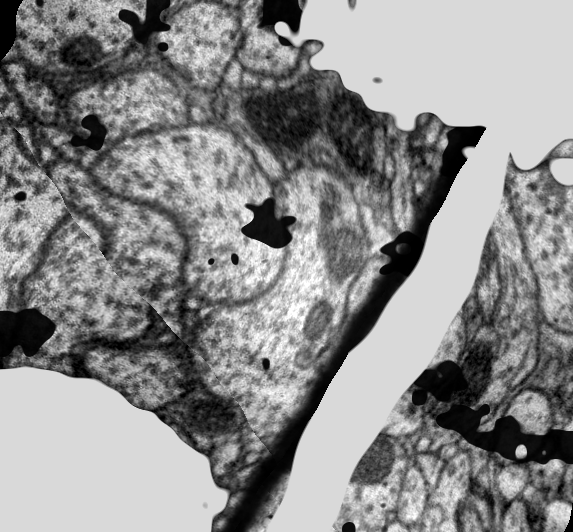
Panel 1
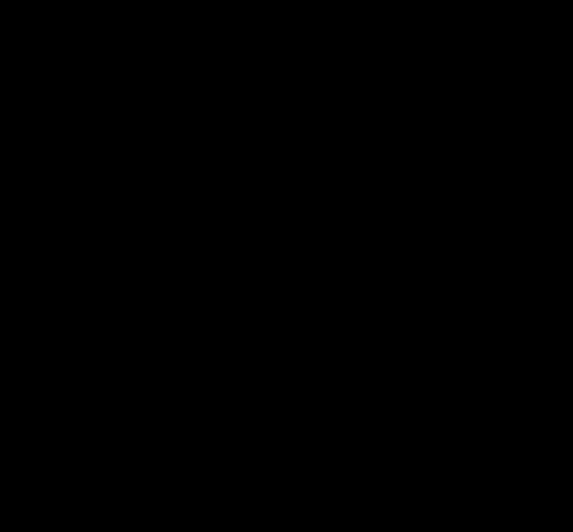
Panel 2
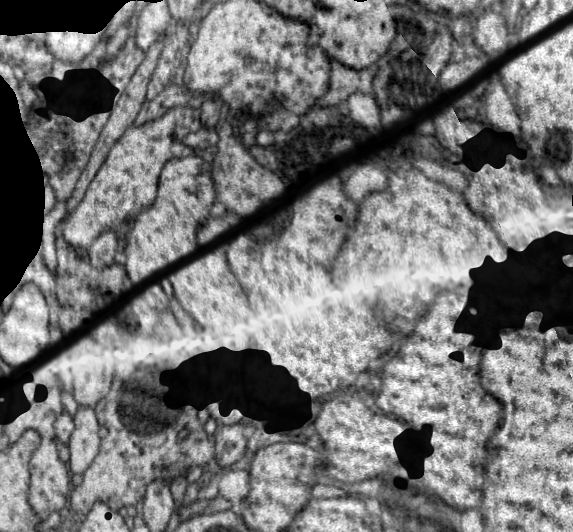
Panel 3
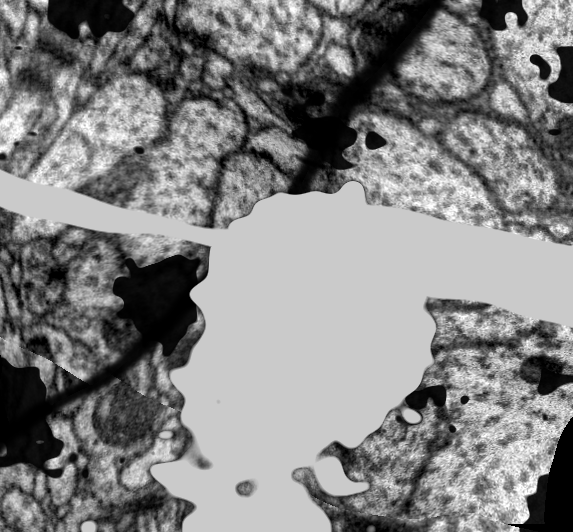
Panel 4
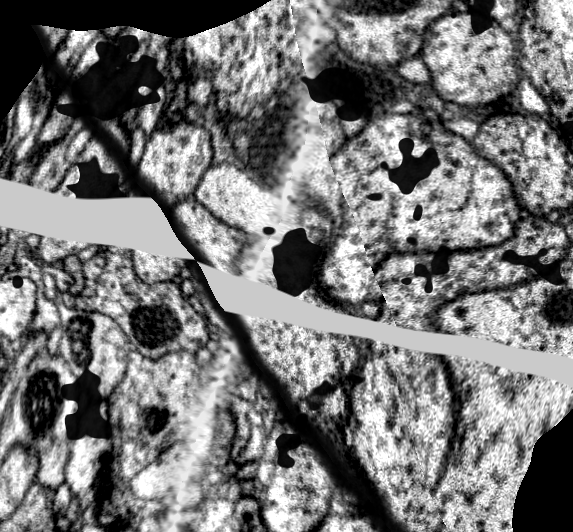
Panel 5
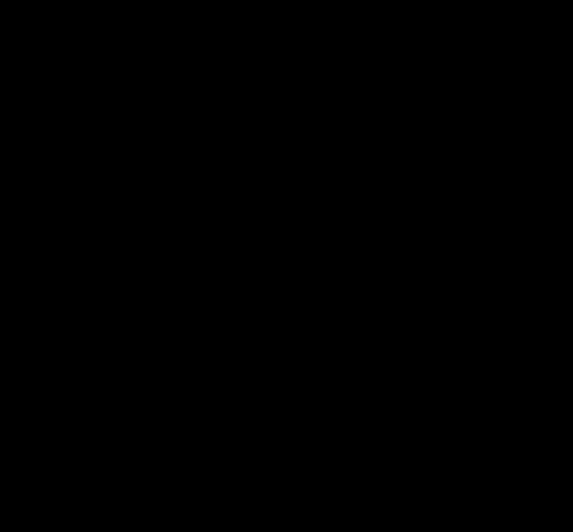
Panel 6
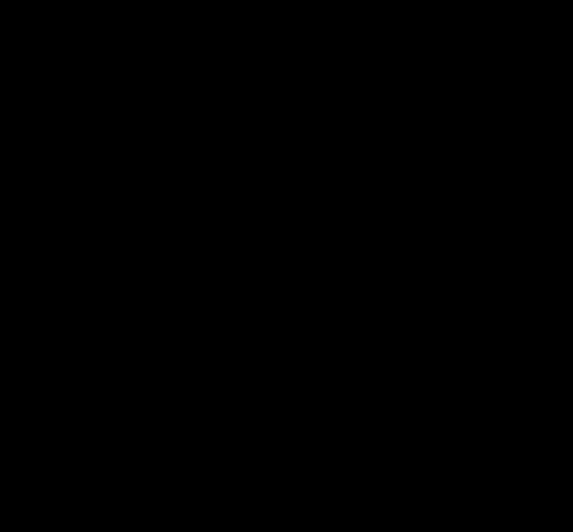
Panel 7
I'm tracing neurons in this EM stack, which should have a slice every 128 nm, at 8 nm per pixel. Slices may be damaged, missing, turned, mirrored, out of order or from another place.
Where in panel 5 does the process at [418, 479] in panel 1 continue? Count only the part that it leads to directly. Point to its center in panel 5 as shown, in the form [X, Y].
[92, 343]

